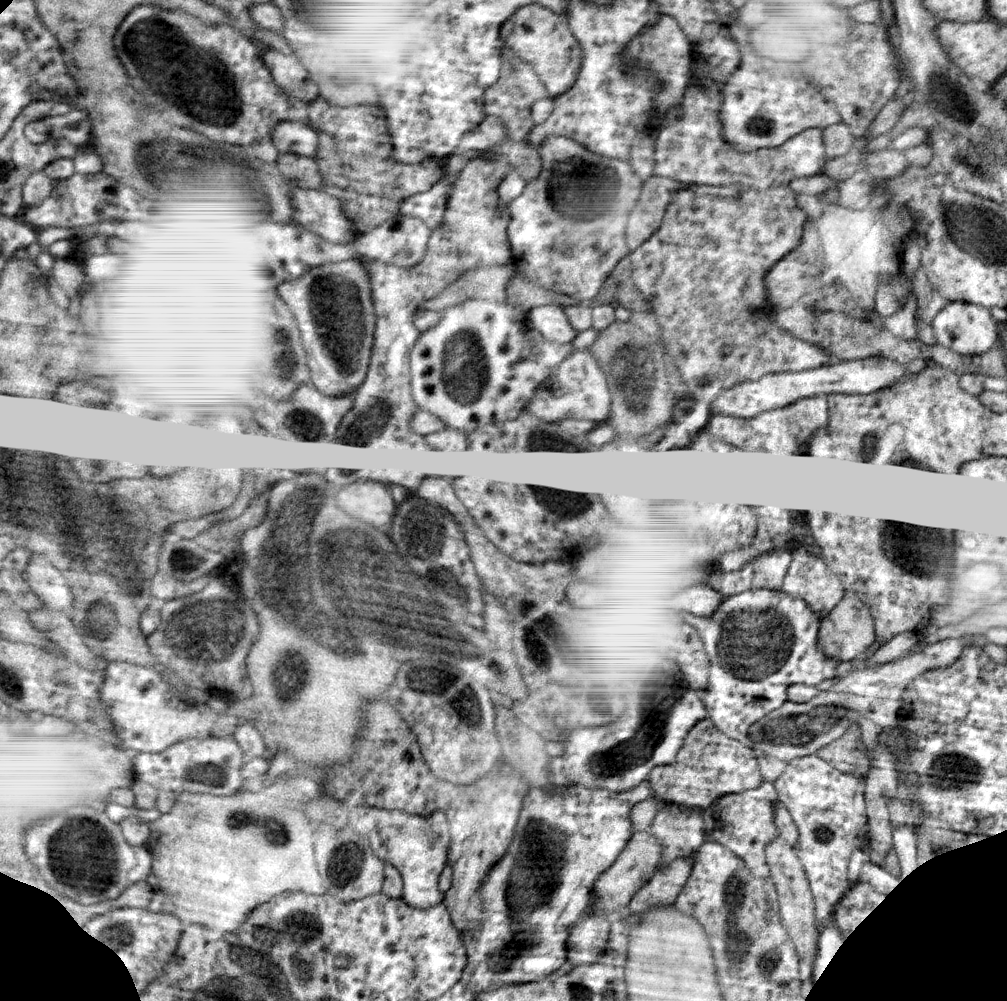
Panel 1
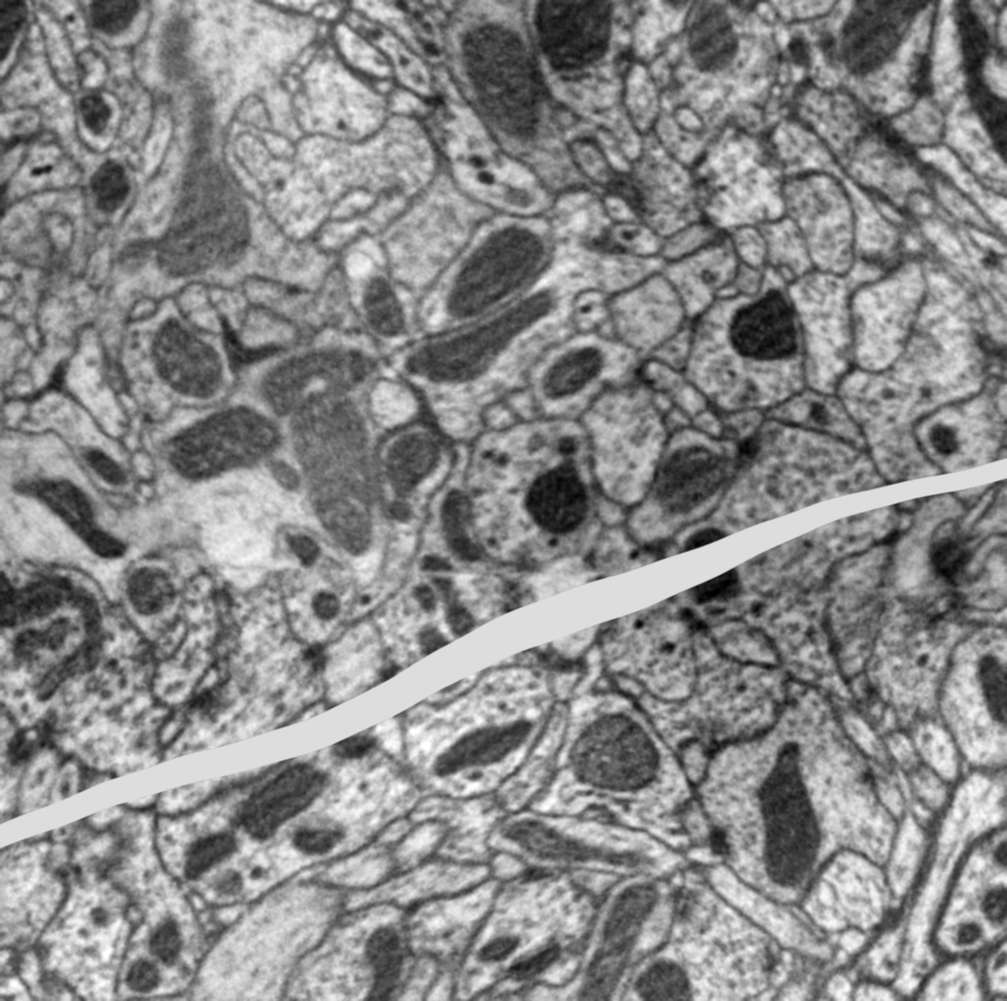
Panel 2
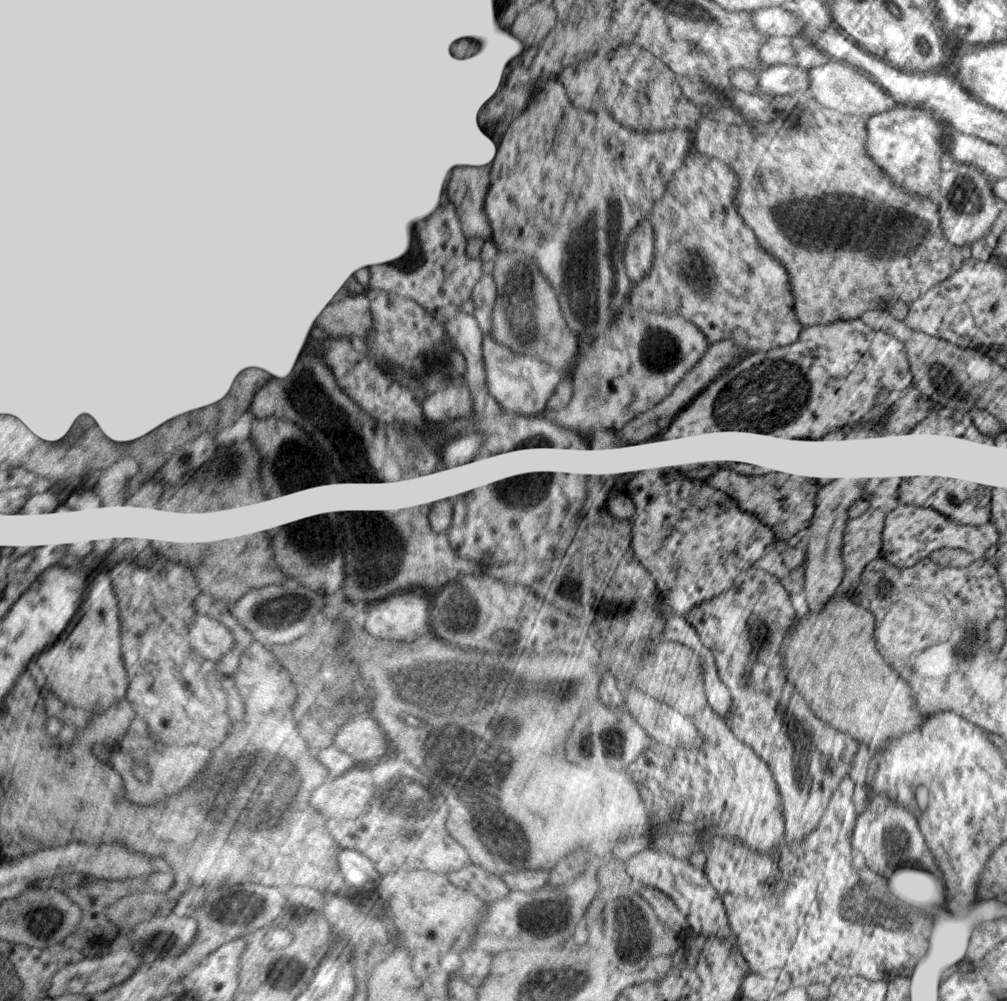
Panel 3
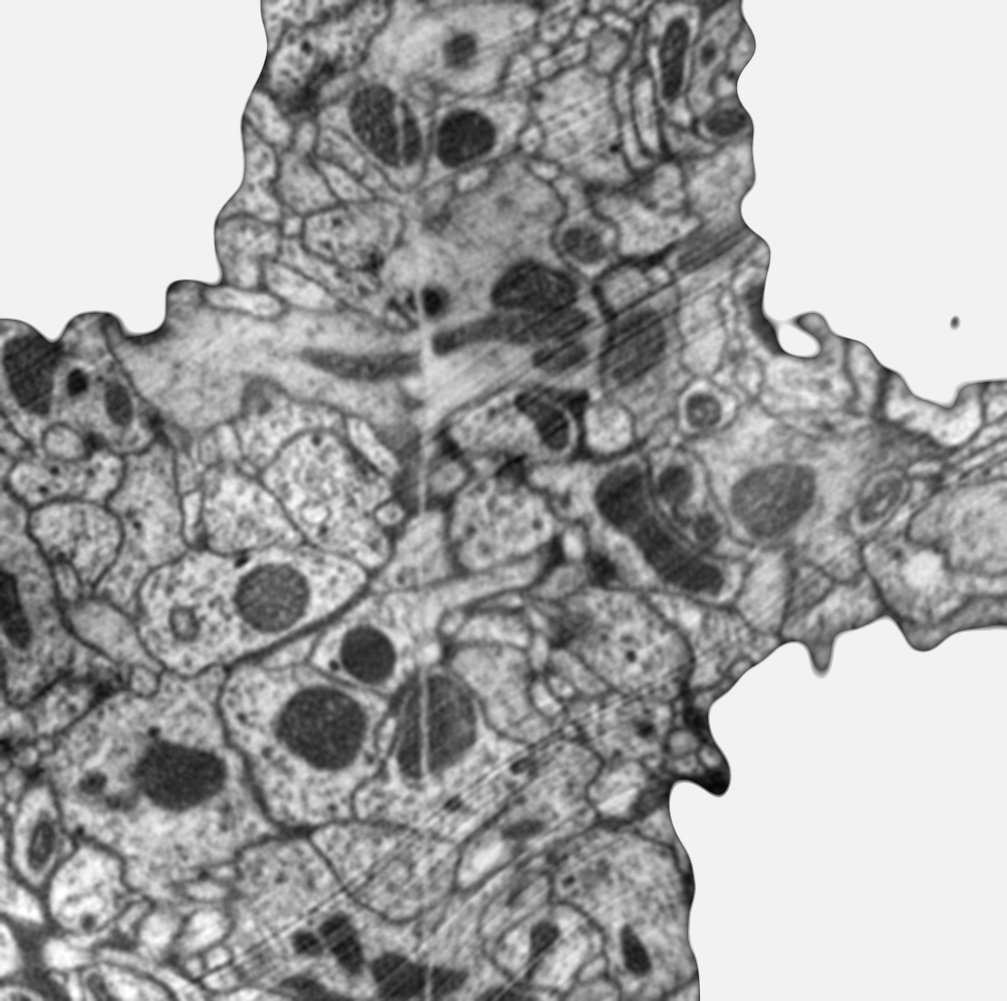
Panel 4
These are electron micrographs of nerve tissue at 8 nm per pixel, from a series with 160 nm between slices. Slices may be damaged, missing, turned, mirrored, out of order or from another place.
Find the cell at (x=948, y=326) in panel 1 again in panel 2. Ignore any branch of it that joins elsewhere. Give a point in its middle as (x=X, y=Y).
(x=935, y=746)

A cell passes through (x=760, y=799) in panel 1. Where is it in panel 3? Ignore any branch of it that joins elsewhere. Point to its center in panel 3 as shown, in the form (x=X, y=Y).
(x=914, y=532)

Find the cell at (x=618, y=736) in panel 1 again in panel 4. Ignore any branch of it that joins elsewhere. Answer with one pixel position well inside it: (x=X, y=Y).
(x=330, y=492)

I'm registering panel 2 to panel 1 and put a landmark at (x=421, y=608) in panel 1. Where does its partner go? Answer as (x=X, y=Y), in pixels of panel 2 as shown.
(x=358, y=503)

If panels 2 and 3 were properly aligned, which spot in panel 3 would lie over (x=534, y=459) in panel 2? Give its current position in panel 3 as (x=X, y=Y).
(x=489, y=497)

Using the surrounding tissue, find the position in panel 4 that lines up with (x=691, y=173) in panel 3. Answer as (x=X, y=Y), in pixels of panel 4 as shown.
(x=327, y=804)

